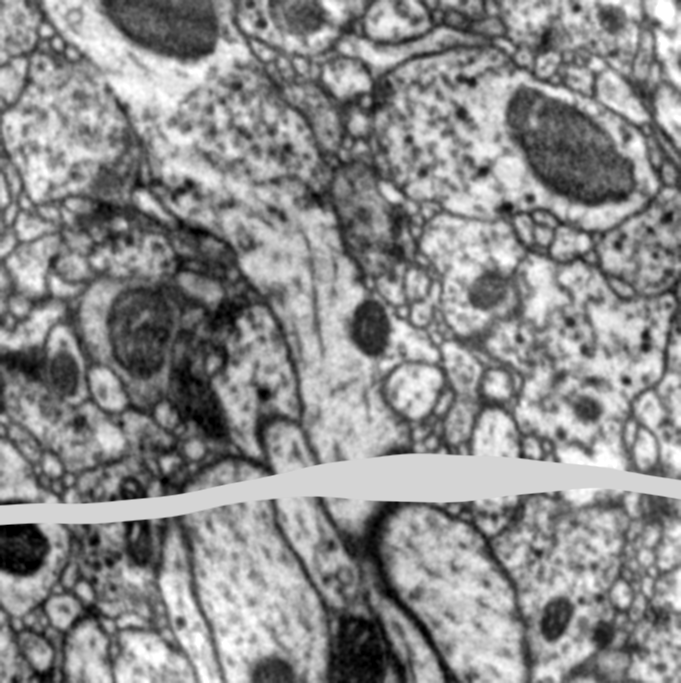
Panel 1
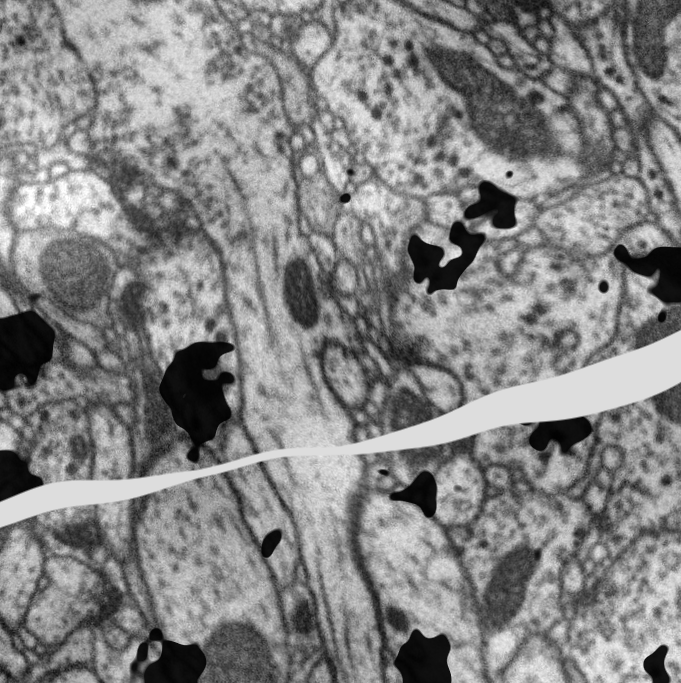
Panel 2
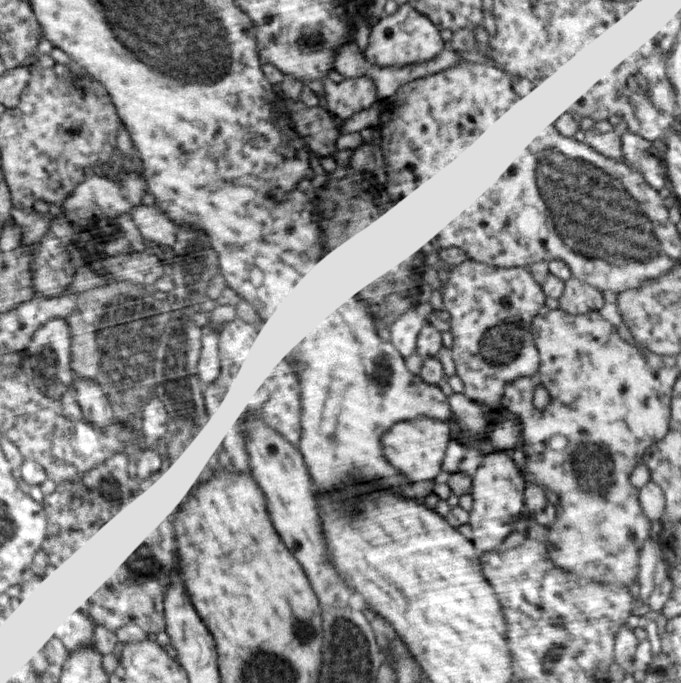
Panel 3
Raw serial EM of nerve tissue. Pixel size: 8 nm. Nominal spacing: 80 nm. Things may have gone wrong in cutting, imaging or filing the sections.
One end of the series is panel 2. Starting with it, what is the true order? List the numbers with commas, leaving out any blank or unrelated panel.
2, 1, 3

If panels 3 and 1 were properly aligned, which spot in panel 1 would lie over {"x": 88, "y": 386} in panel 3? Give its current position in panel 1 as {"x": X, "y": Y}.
{"x": 100, "y": 379}

